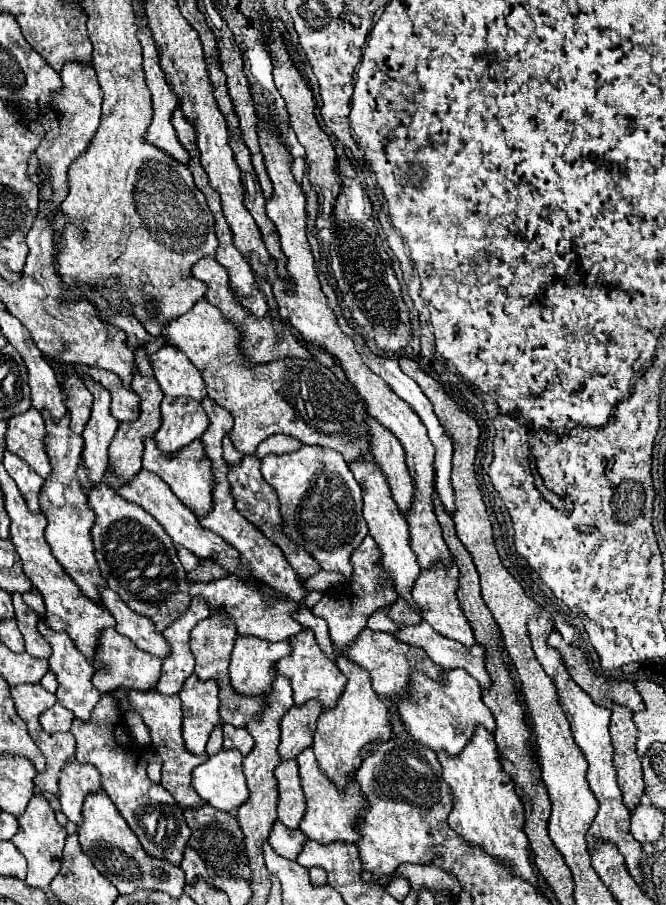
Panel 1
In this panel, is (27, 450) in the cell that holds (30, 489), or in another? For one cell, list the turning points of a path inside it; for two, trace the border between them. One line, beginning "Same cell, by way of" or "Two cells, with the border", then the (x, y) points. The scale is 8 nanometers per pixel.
Two cells, with the border (6, 450), (21, 457), (44, 480)

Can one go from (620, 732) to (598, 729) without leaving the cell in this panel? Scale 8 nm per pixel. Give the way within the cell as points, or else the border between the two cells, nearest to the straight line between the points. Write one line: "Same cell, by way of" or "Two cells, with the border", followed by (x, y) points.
Two cells, with the border (610, 708), (612, 715), (609, 731), (614, 747), (614, 762), (617, 766), (622, 800), (630, 811)

